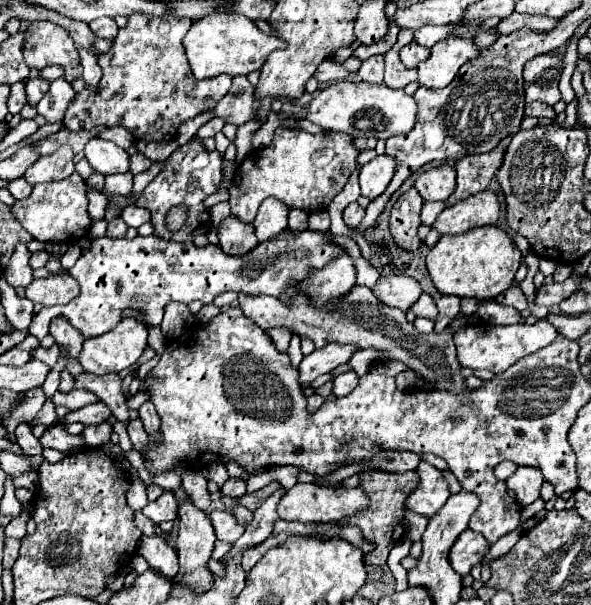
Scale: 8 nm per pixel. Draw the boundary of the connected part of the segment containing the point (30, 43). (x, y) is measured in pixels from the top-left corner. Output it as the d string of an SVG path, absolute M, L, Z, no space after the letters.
M33 21L25 31L25 39L27 47L23 55L27 67L41 71L47 65L61 65L69 83L81 75L79 53L73 45L71 35L63 27L51 21Z

